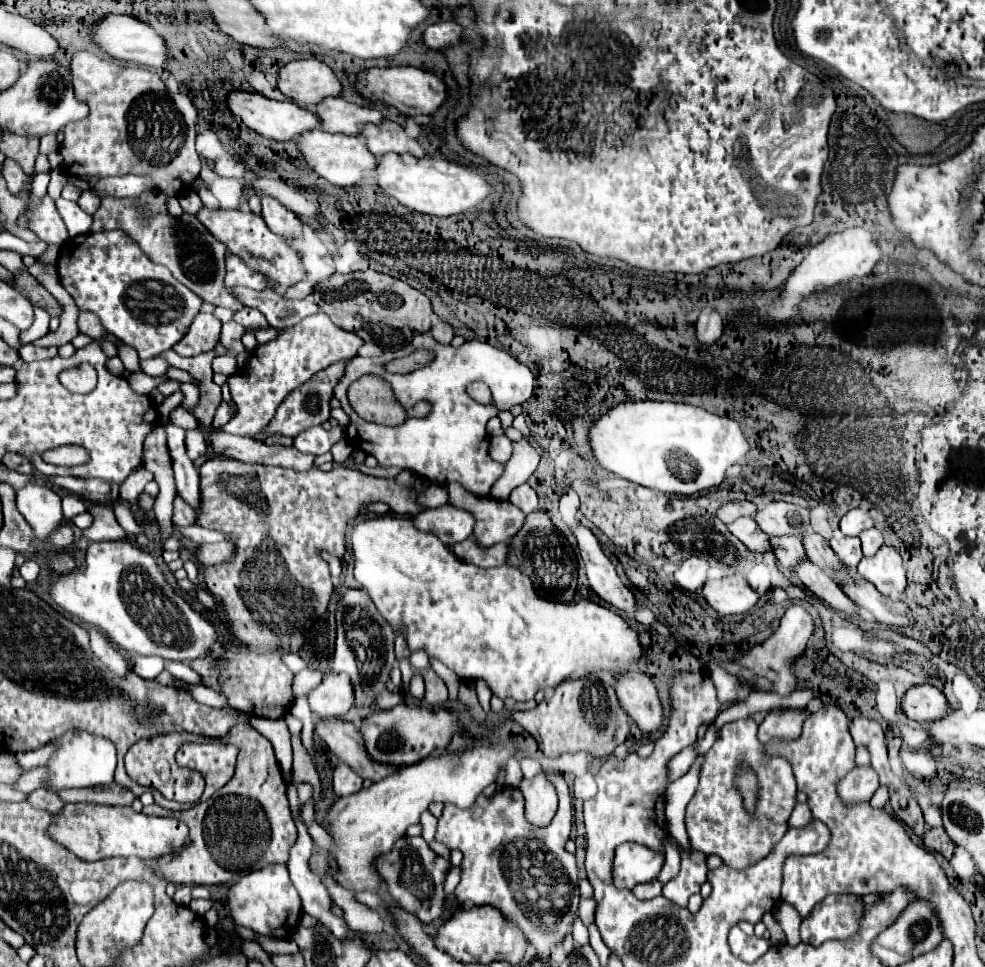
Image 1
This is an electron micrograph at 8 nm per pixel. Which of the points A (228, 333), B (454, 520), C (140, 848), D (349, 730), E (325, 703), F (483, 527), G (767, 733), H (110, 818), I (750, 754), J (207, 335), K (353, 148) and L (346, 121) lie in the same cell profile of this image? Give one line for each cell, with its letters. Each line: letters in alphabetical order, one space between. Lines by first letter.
A
B
C H
D
E
F
G
I
J
K
L

